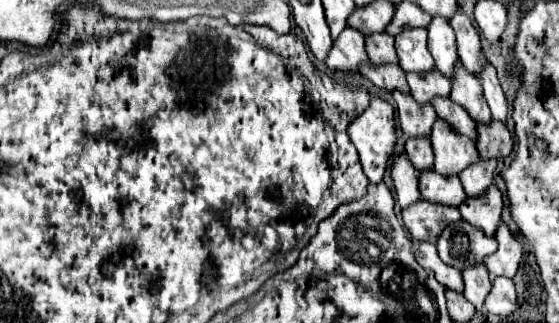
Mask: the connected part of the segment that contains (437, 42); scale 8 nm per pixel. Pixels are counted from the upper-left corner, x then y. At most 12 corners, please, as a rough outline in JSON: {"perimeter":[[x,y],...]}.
{"perimeter":[[442,16],[428,24],[436,68],[450,78],[458,62],[454,30]]}

